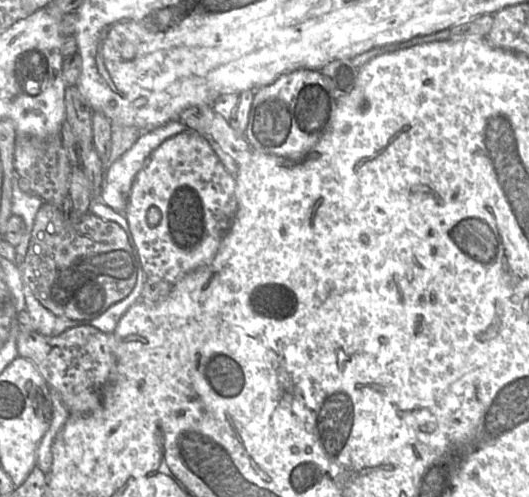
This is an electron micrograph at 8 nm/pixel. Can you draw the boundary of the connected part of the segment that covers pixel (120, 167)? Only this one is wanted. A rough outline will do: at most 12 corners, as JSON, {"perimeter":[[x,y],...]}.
{"perimeter":[[174,119],[142,132],[105,167],[100,199],[124,213],[133,181],[166,139],[186,129]]}

